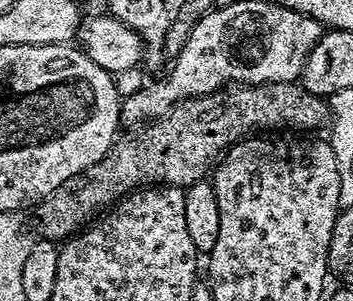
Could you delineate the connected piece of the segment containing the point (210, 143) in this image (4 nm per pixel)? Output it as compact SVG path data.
M300 82L295 83L255 83L252 85L230 85L220 91L211 93L210 95L200 95L197 99L185 99L182 103L178 103L168 115L162 115L159 119L154 119L144 125L138 126L136 129L129 131L120 136L116 140L115 146L108 151L99 161L95 161L95 165L91 165L87 169L83 169L83 173L75 173L75 177L71 177L67 181L63 181L63 185L59 185L59 189L55 189L55 193L51 193L47 198L38 203L35 208L37 214L37 227L35 223L35 231L42 240L45 241L64 241L80 232L82 229L88 228L106 209L112 208L121 202L127 195L132 195L135 191L140 191L146 187L154 185L164 185L167 187L180 187L182 189L190 187L192 183L202 182L214 170L215 164L220 160L223 152L232 147L233 144L241 142L242 139L257 133L281 133L286 127L289 133L313 133L316 127L328 128L331 123L331 112L329 110L328 98L316 95L308 91L306 87L302 87Z

